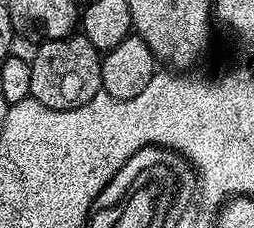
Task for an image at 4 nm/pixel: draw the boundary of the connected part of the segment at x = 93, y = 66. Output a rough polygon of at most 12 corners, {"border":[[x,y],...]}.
{"border":[[81,33],[37,44],[30,98],[48,109],[102,91],[102,55]]}

